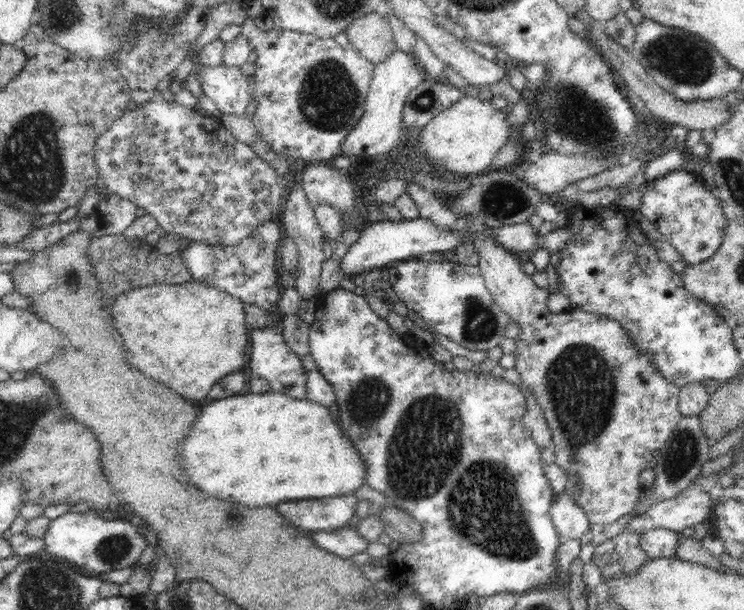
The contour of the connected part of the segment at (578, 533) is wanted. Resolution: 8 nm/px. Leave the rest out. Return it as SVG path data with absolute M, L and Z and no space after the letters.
M564 492L556 494L551 506L551 521L563 541L580 538L589 527L580 503Z

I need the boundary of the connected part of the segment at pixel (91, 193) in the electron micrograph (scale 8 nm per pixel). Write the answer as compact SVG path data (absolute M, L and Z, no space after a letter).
M99 183L84 192L78 204L78 213L75 219L78 220L80 230L89 232L92 236L106 236L123 233L137 218L138 207L128 200L119 198L118 195L104 192L103 186Z

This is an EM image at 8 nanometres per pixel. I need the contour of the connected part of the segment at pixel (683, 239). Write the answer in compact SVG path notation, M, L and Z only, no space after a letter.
M676 169L649 183L650 187L646 190L644 197L641 198L641 205L638 207L640 215L656 226L662 238L667 240L680 253L686 264L696 265L712 258L721 248L728 227L728 220L721 201L715 196L713 190L705 188L702 176L699 173L687 173L682 169Z

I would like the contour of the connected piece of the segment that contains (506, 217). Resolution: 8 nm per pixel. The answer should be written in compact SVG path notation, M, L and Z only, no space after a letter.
M492 168L484 174L474 177L474 182L470 189L463 192L462 198L458 202L450 203L448 208L458 218L461 215L474 215L492 228L526 223L535 214L538 206L544 201L552 201L551 198L540 195L534 187L526 185L522 178L517 177L508 168Z

